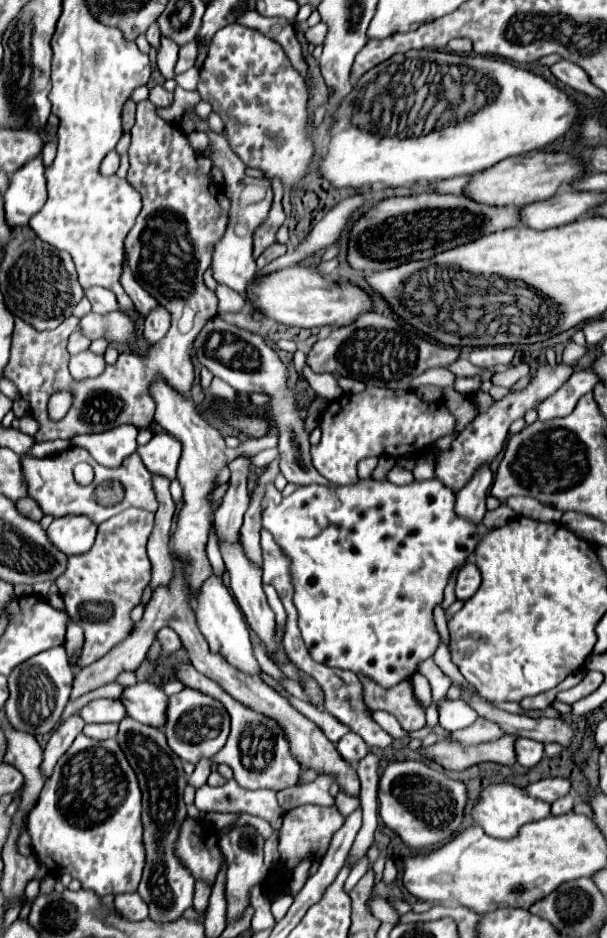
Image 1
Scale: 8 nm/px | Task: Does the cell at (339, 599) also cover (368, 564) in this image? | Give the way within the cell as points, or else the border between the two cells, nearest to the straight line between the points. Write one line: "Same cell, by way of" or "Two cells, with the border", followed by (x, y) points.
Same cell, by way of (349, 576)

